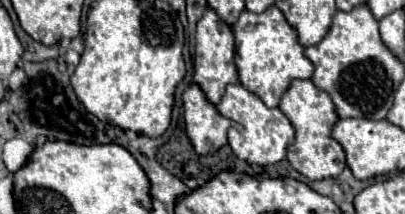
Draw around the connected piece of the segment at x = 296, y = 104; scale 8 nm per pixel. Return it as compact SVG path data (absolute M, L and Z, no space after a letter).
M308 78L294 80L282 96L278 108L286 114L286 118L296 130L296 140L292 146L288 146L288 162L292 164L292 168L310 180L338 176L346 168L346 154L344 148L332 138L332 128L338 122L332 98L324 90L316 88L314 82Z

